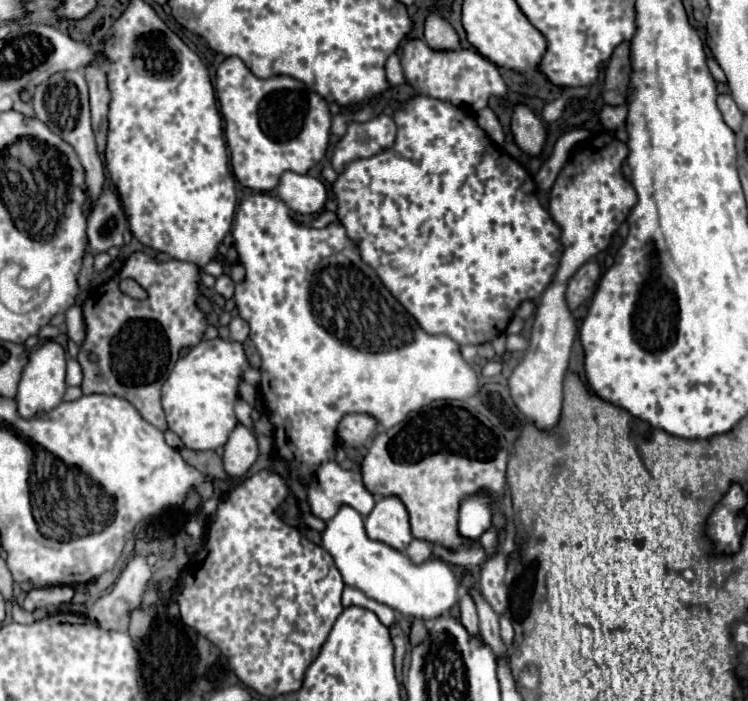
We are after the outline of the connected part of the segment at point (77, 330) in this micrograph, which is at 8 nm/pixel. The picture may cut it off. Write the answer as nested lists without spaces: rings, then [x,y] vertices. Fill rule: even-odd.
[[[75,304],[75,306],[71,306],[65,312],[65,316],[67,316],[67,334],[69,334],[69,338],[75,344],[79,344],[79,340],[83,340],[83,316],[81,316],[81,308]]]

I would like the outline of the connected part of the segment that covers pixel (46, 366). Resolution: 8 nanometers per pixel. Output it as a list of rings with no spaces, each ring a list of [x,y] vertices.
[[[47,340],[37,350],[31,352],[29,362],[23,370],[19,390],[17,390],[19,414],[25,420],[31,420],[31,418],[39,416],[41,412],[49,412],[49,410],[57,408],[63,402],[65,390],[67,390],[67,384],[65,384],[65,348],[59,346],[57,342]]]

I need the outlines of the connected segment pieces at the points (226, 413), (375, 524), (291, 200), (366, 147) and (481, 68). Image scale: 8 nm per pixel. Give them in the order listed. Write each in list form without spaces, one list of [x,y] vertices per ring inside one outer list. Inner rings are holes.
[[[223,338],[201,340],[195,348],[189,350],[187,356],[177,360],[173,372],[169,374],[169,378],[163,384],[161,402],[163,402],[163,410],[165,410],[165,416],[167,416],[169,428],[181,438],[185,448],[217,450],[219,446],[223,446],[229,440],[229,434],[237,426],[233,406],[239,400],[239,386],[243,382],[243,376],[245,376],[247,368],[249,368],[249,360],[245,356],[243,344],[233,342],[233,340],[223,340]]]
[[[395,496],[377,498],[375,508],[365,518],[365,530],[371,540],[383,542],[395,550],[405,550],[413,540],[409,516],[403,502]]]
[[[295,172],[281,176],[277,194],[297,214],[317,214],[327,202],[327,188],[321,180]]]
[[[377,116],[365,124],[351,124],[347,128],[347,134],[337,142],[335,154],[333,154],[333,170],[341,174],[347,164],[375,156],[377,152],[391,146],[391,140],[395,140],[395,122],[393,118]]]
[[[409,40],[403,46],[401,66],[405,72],[407,83],[421,94],[431,94],[431,98],[455,104],[469,106],[473,110],[481,110],[487,106],[489,98],[495,96],[503,106],[507,102],[507,86],[497,72],[497,66],[483,58],[475,50],[451,50],[451,52],[435,52],[427,48],[423,40]]]

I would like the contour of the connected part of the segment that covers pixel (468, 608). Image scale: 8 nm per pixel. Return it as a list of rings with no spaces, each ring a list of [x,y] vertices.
[[[461,596],[459,600],[459,608],[461,608],[461,624],[465,626],[465,630],[471,634],[471,636],[481,636],[479,631],[479,619],[477,609],[471,596]]]

